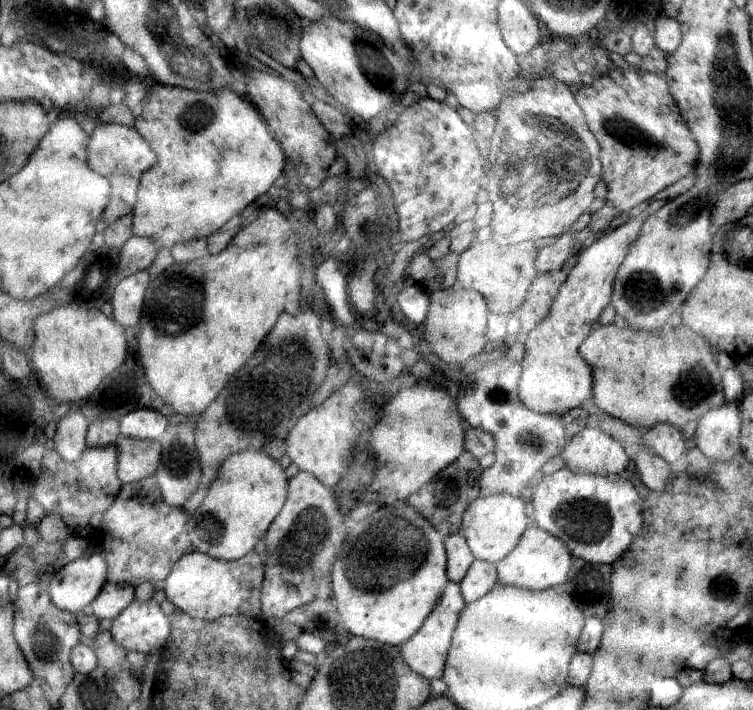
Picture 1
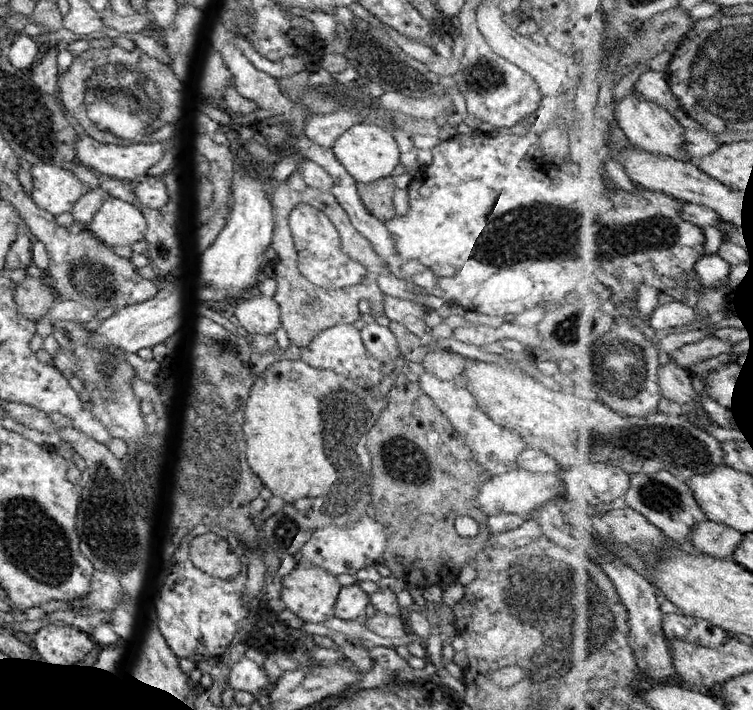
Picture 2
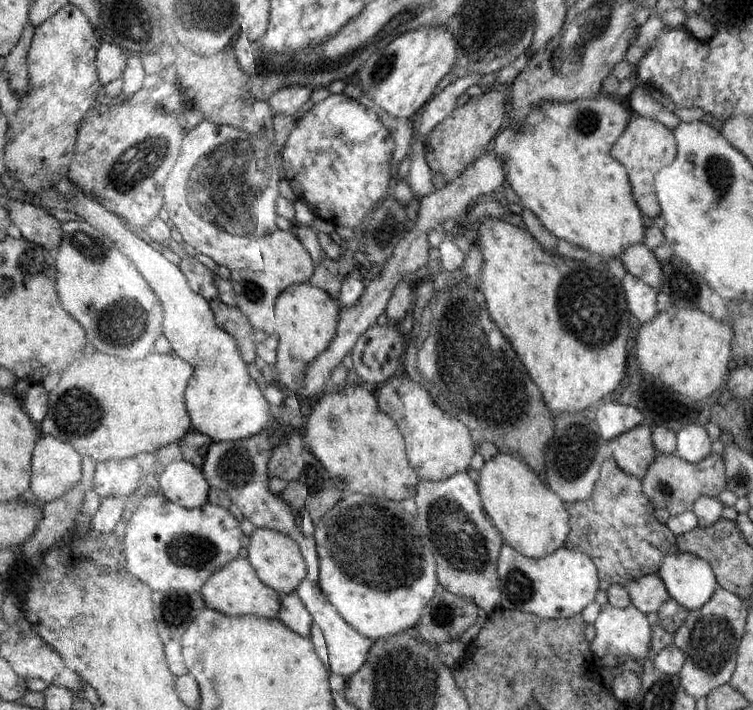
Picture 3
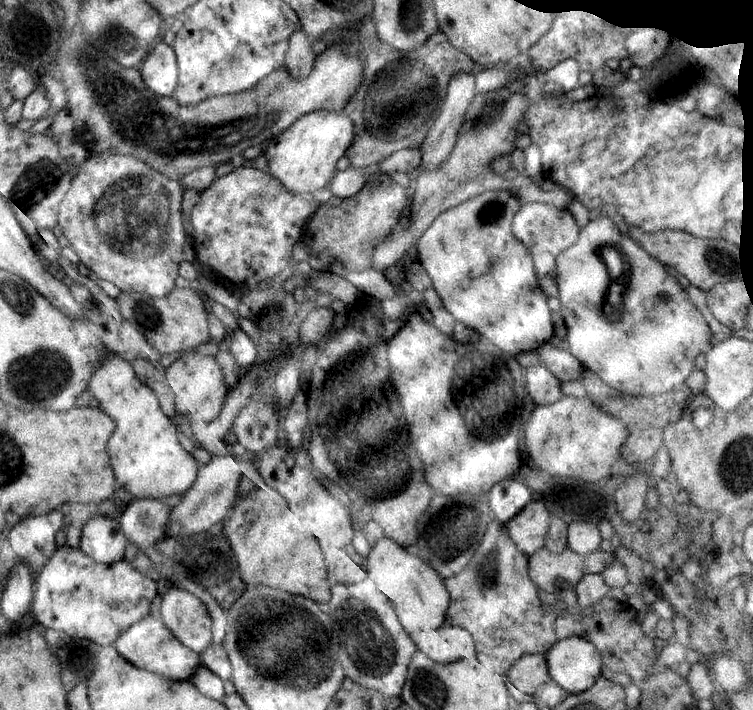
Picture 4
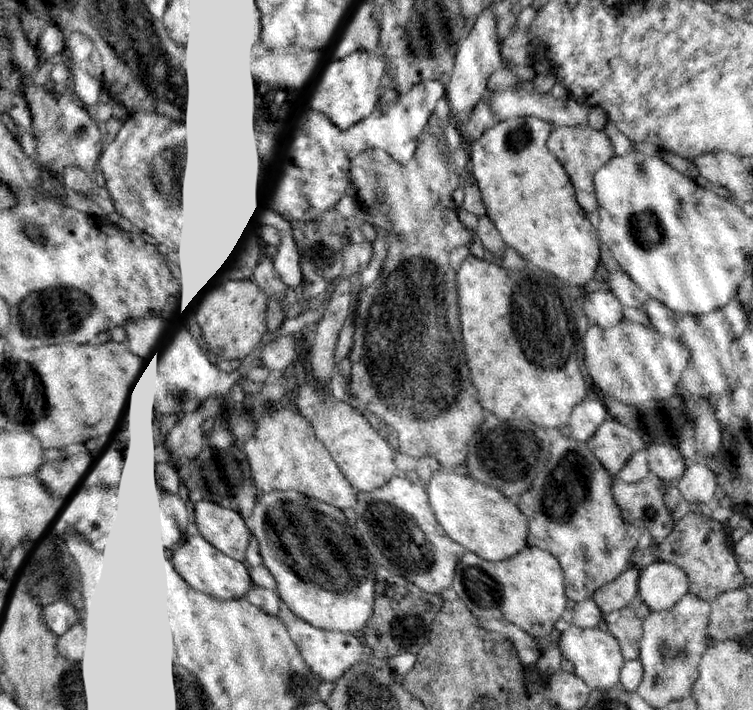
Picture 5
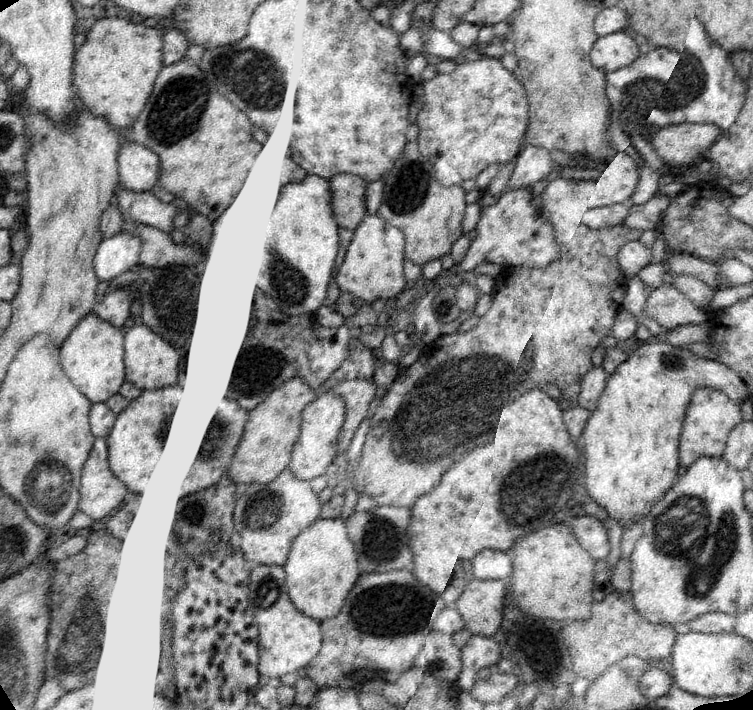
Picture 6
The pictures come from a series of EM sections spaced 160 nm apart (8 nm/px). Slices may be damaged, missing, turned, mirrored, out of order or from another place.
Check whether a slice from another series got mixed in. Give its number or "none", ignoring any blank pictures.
2

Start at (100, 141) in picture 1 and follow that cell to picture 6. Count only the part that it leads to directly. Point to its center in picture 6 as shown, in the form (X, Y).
(712, 414)

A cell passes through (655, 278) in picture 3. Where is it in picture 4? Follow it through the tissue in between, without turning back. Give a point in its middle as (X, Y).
(567, 368)

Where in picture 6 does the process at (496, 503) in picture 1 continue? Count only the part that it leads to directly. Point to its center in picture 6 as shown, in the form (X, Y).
(150, 362)

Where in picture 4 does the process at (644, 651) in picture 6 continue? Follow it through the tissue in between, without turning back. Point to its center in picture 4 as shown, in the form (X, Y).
(646, 417)

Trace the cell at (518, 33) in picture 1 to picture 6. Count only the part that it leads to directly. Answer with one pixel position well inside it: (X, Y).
(610, 54)

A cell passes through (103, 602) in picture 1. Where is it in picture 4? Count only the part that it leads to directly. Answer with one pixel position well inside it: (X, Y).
(530, 672)

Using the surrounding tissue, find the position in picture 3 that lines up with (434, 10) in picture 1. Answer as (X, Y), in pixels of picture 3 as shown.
(337, 3)

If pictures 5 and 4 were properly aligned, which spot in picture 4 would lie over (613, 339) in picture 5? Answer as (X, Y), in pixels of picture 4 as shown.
(552, 421)

